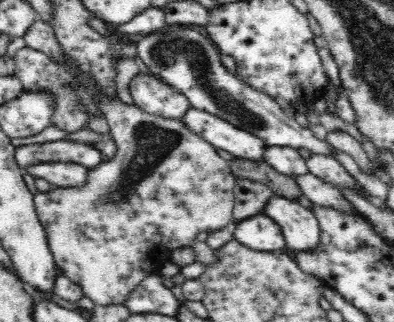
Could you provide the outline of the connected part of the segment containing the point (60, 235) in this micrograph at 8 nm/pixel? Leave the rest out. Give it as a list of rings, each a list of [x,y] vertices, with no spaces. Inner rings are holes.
[[[122,102],[104,103],[103,108],[116,145],[114,156],[86,169],[83,183],[52,186],[36,194],[34,202],[61,274],[80,285],[96,305],[110,306],[124,304],[145,278],[168,261],[171,250],[189,248],[196,261],[204,265],[213,262],[213,250],[206,241],[198,240],[198,234],[213,232],[229,223],[237,176],[230,162],[186,121],[151,115]]]

